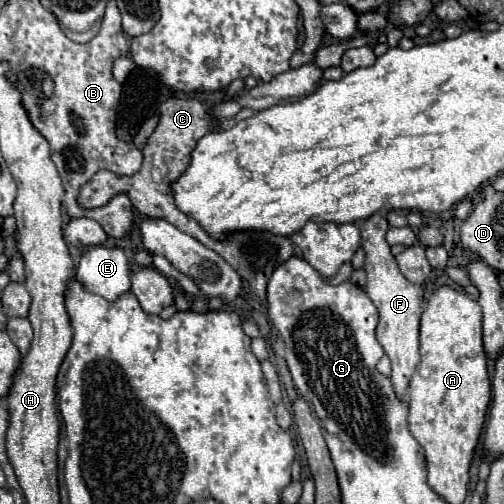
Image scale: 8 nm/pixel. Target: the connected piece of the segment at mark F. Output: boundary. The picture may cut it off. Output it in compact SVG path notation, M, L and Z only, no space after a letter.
M374 213L372 217L360 221L360 231L362 231L362 247L366 251L364 269L368 273L364 291L378 309L380 319L378 319L378 327L376 327L376 339L392 363L390 381L394 385L396 397L402 399L406 395L410 377L416 371L416 365L420 361L418 327L420 327L424 289L418 285L410 285L410 281L406 281L406 277L402 277L402 273L398 273L398 265L394 265L390 245L386 243L388 221L380 213Z

